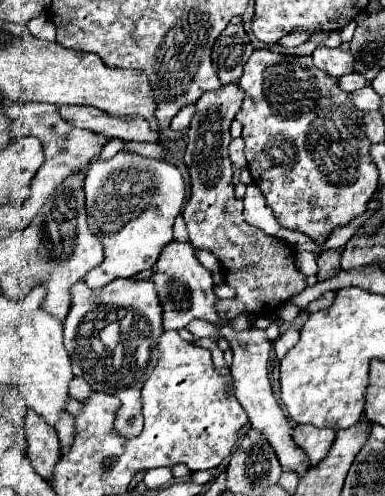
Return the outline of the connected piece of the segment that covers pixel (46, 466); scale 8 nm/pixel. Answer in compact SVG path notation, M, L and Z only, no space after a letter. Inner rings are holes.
M27 411L25 419L27 443L29 443L29 459L33 469L45 479L53 479L53 469L59 461L59 439L57 433L39 417L37 413Z

